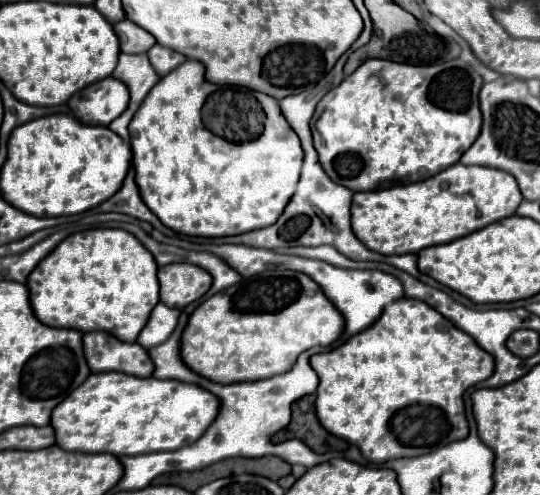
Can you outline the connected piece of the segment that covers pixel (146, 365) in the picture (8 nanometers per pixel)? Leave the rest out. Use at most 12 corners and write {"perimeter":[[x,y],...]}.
{"perimeter":[[105,331],[85,333],[89,369],[151,377],[155,365],[139,343]]}

